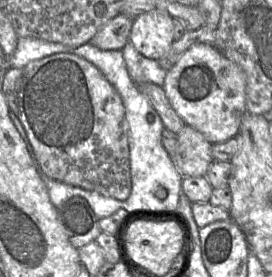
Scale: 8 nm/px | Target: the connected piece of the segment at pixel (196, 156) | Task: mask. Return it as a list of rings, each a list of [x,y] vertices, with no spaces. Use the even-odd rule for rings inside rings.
[[[185,125],[177,134],[175,154],[171,158],[184,177],[203,177],[213,162],[211,147],[203,134]]]

